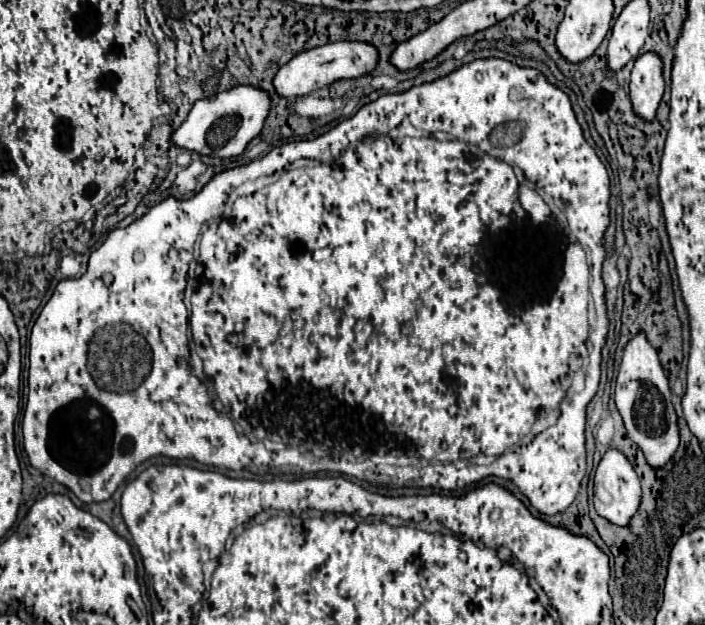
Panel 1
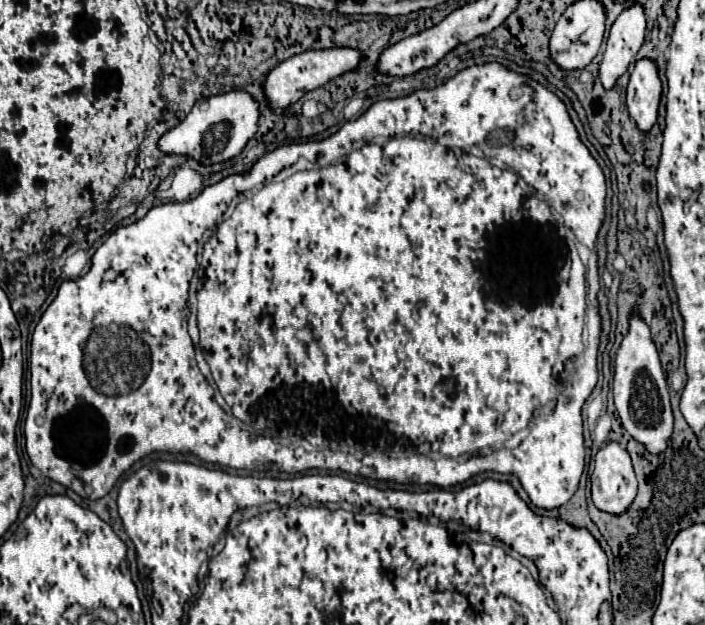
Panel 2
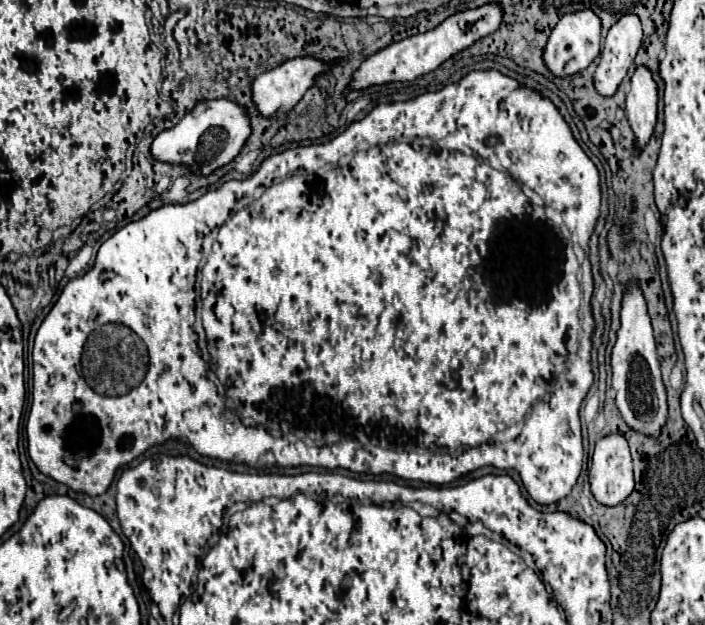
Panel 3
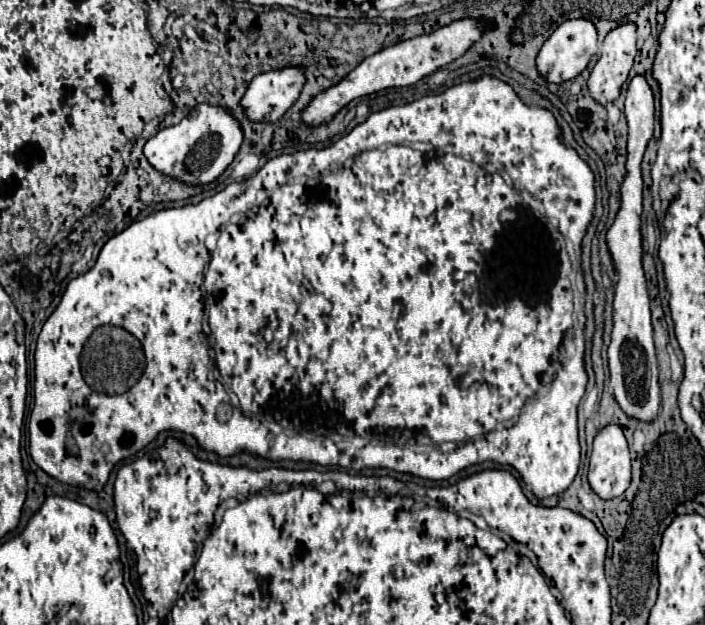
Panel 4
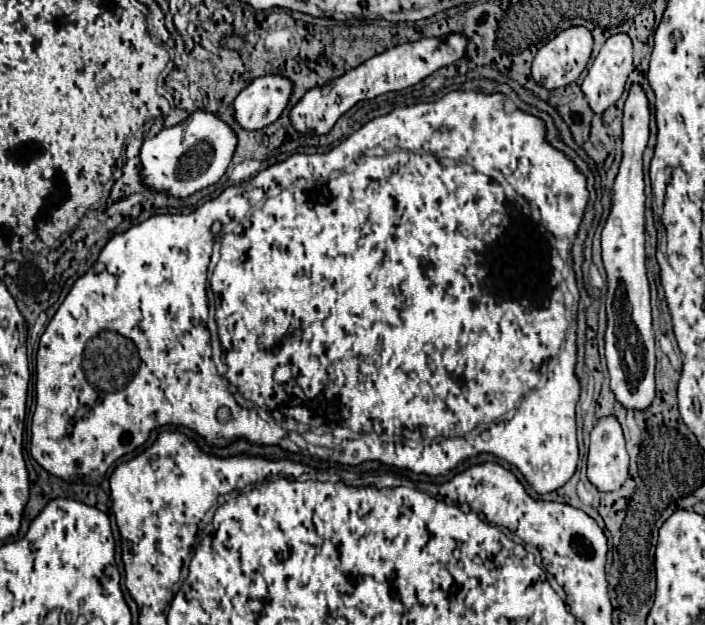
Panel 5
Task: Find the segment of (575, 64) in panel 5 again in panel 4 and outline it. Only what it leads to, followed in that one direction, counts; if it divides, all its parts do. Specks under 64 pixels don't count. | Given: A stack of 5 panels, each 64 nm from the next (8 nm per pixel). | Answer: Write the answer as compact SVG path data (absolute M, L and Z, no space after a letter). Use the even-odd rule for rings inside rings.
M568 20L568 24L562 24L556 28L556 32L544 42L544 46L538 52L536 66L538 74L546 78L550 84L562 84L572 78L576 78L590 62L590 58L598 52L598 40L596 40L596 28L588 24L588 20Z

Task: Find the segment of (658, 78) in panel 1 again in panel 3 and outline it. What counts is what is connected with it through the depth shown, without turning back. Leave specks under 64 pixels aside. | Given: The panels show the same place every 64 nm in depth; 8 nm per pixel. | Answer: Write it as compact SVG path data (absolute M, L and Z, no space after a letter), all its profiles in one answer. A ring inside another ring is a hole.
M636 68L630 80L630 92L626 94L626 114L634 132L634 146L638 152L648 144L656 126L658 90L648 68Z

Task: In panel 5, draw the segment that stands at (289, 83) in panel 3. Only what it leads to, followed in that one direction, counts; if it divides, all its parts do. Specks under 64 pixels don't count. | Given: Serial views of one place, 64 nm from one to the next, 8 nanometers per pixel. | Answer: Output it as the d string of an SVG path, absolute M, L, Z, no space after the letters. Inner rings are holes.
M262 76L248 84L234 100L234 118L244 130L262 130L286 108L292 84L280 76Z

